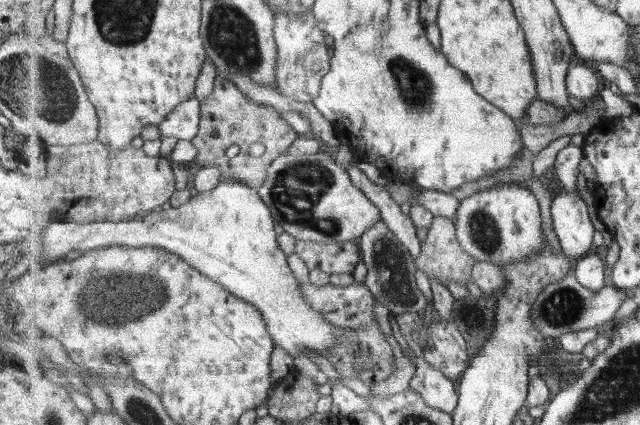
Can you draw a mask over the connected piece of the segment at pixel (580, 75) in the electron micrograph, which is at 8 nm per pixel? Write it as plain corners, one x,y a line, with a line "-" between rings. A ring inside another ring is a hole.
576,65
570,68
567,78
567,91
574,104
580,106
584,101
594,100
600,89
598,73
590,67

